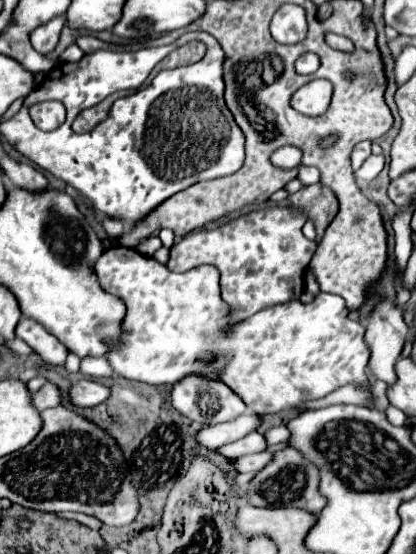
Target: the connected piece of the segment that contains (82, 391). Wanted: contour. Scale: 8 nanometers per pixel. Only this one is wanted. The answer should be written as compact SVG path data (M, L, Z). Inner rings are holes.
M81 379L77 383L73 383L69 397L75 405L79 407L95 407L101 405L103 401L107 401L111 395L111 389L99 381L93 379Z

